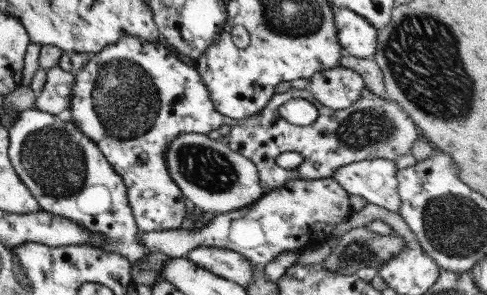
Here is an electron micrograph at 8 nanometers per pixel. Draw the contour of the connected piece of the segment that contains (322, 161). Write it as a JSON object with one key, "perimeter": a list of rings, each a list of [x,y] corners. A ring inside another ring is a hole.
{"perimeter":[[[291,88],[282,93],[275,93],[266,103],[266,107],[255,116],[238,120],[223,138],[227,146],[236,153],[249,159],[258,171],[258,182],[263,193],[282,187],[288,179],[332,178],[334,170],[363,159],[388,159],[395,161],[398,155],[410,154],[412,143],[420,139],[420,131],[408,115],[390,103],[377,97],[369,89],[362,89],[360,98],[348,109],[328,109],[314,99],[306,89]],[[300,99],[314,105],[318,113],[310,125],[292,125],[278,117],[276,110],[286,101]],[[284,152],[296,152],[301,155],[302,163],[296,170],[288,172],[278,165],[275,159]]]}

